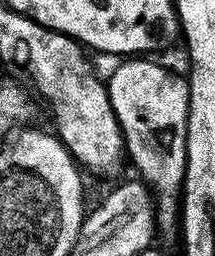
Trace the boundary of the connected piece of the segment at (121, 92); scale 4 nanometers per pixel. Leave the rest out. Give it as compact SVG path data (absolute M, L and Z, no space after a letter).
M130 57L120 64L106 83L109 101L112 103L118 125L122 129L125 152L138 168L137 176L145 181L154 198L154 219L159 234L170 237L180 229L180 202L182 185L186 181L187 115L190 110L189 80L164 69L146 57Z

